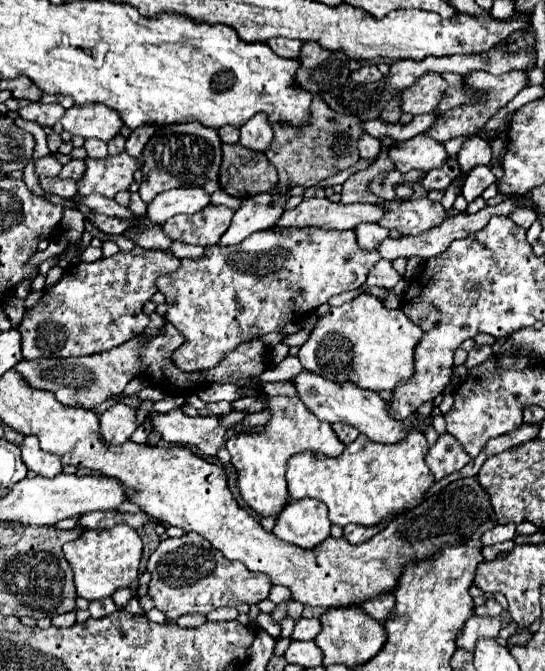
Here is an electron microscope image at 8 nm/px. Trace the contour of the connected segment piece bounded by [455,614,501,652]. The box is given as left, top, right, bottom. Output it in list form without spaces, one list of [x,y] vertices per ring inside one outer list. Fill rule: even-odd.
[[[473,614],[465,622],[465,626],[461,628],[461,632],[457,634],[455,644],[457,644],[457,648],[465,648],[465,650],[473,652],[475,642],[479,638],[497,638],[499,630],[501,630],[501,622],[499,622],[497,616],[493,616],[493,618],[481,618],[481,616]]]

